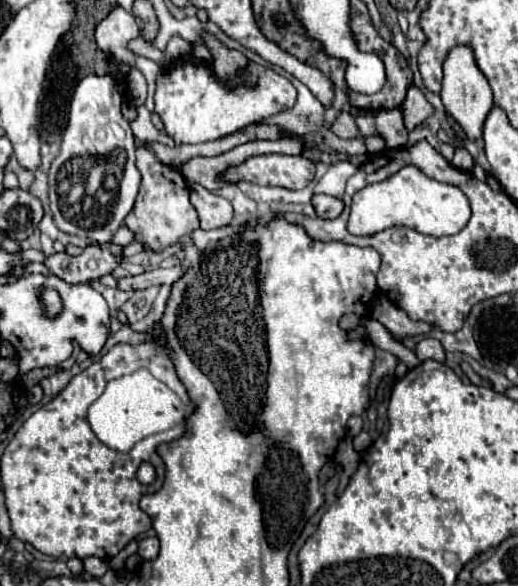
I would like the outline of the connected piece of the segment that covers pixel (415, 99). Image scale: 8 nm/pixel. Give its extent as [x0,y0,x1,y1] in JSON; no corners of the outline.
[403,85,433,131]

